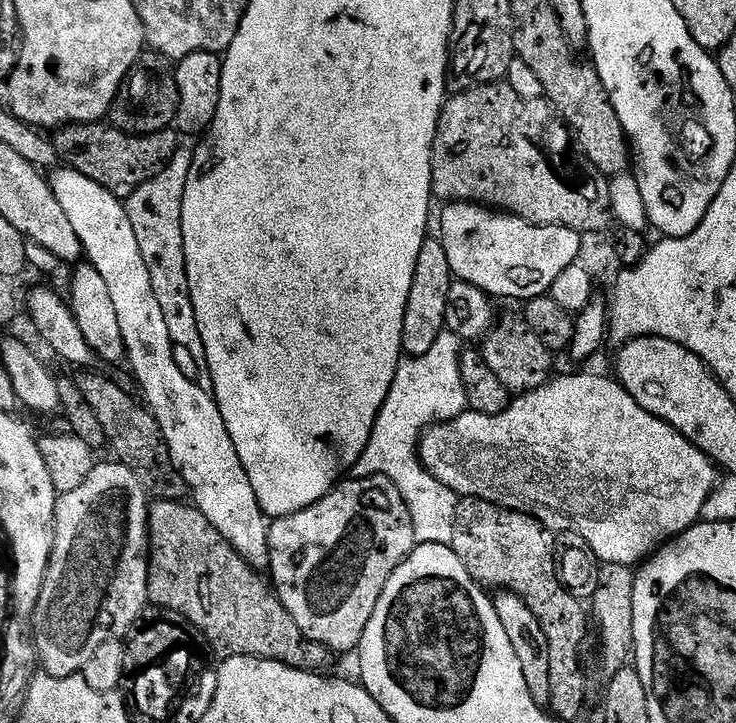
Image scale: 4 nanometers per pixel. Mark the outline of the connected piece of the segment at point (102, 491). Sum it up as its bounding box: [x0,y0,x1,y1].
[30,462,150,676]

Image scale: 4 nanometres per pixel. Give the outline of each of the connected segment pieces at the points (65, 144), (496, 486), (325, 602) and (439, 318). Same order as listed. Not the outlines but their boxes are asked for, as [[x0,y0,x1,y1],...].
[[54,122,182,198],[420,372,717,565],[268,476,417,654],[402,238,454,358]]

